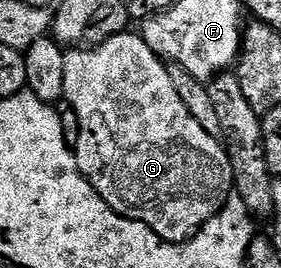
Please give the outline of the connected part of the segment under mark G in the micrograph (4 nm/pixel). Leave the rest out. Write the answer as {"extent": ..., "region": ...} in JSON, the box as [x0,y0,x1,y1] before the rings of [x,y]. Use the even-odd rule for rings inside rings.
{"extent":[65,30,234,245],"region":[[[126,30],[119,36],[105,40],[102,44],[66,51],[65,100],[73,107],[73,112],[77,115],[78,122],[81,123],[81,137],[78,138],[77,144],[75,140],[77,165],[81,175],[100,194],[103,202],[107,202],[107,206],[111,206],[111,210],[115,210],[120,216],[129,217],[130,220],[142,220],[155,234],[159,234],[159,238],[163,238],[169,244],[182,245],[186,240],[193,239],[197,224],[201,224],[201,220],[212,218],[213,212],[217,212],[217,204],[221,204],[221,200],[225,200],[225,192],[230,192],[234,188],[233,167],[224,143],[218,137],[207,134],[207,130],[203,130],[203,126],[199,126],[199,122],[195,122],[195,118],[191,114],[191,110],[187,110],[183,98],[179,98],[179,93],[175,90],[175,82],[171,82],[171,74],[166,61],[153,53],[151,46],[147,46],[147,42],[140,34],[133,33],[132,36],[131,33],[132,31]]]}

